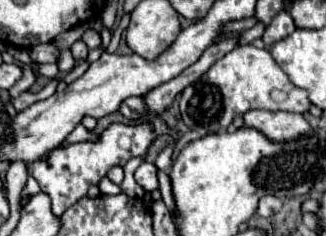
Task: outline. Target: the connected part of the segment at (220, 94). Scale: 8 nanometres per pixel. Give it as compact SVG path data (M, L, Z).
M252 44L238 46L226 56L222 56L196 84L190 84L182 90L180 114L182 122L194 130L224 132L238 114L244 114L252 108L260 110L286 110L296 114L306 114L310 108L308 92L294 86L284 70L276 64L268 48L256 48Z

